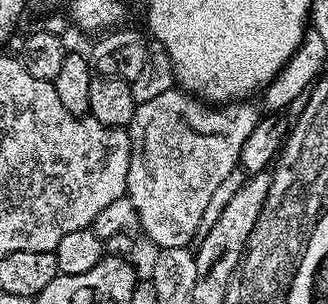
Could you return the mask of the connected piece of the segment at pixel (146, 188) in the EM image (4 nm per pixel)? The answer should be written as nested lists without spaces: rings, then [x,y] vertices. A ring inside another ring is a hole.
[[[173,89],[150,101],[136,104],[134,117],[126,128],[132,146],[126,197],[140,218],[139,228],[143,238],[157,249],[188,247],[191,239],[197,238],[196,230],[204,223],[210,197],[214,197],[218,185],[222,185],[222,181],[240,167],[242,145],[246,145],[246,137],[254,133],[254,125],[258,125],[261,117],[262,111],[252,101],[209,105],[183,89]]]

